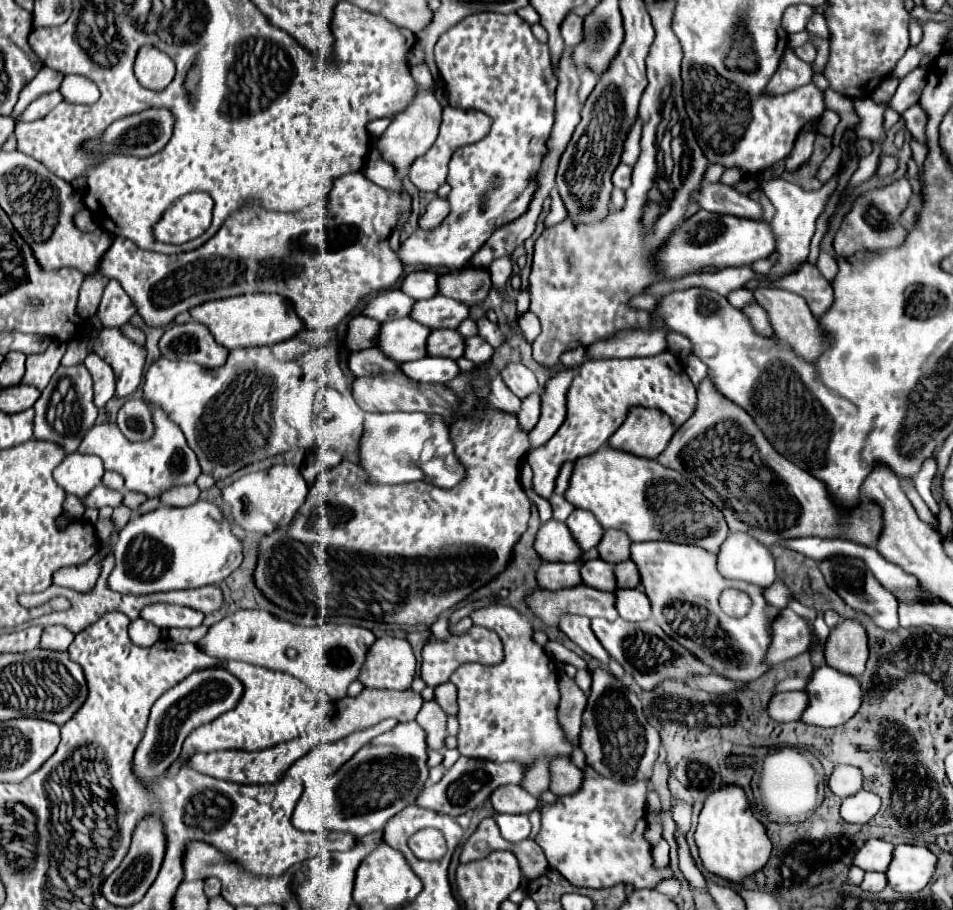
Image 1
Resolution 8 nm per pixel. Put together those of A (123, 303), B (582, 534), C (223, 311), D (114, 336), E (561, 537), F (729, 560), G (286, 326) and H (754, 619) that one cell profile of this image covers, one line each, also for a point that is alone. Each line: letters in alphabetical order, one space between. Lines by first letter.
A
B
C G
D
E
F
H

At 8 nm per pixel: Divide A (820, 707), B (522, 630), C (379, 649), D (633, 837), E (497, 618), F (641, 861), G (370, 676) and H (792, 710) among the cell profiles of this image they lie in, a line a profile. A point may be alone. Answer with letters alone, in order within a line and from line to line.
A
B E
C G
D F
H

